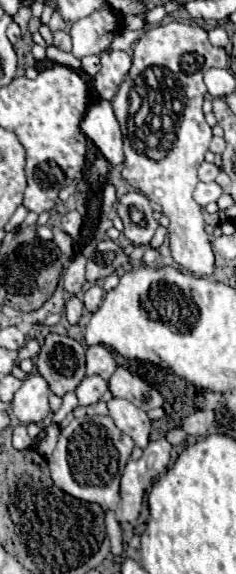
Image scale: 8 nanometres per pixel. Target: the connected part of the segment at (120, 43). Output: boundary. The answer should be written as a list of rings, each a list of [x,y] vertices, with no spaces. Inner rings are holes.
[[[127,29],[121,30],[115,35],[110,48],[113,50],[123,50],[125,52],[129,52],[132,48],[131,44],[139,39],[143,32],[143,30],[138,30],[137,32],[132,32]]]

